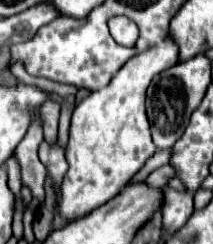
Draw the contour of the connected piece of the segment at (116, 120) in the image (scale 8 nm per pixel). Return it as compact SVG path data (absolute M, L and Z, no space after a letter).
M168 34L168 38L136 56L132 56L112 78L112 82L106 88L100 88L96 92L90 92L88 98L84 98L72 112L72 124L70 124L70 140L66 144L66 162L68 162L68 172L64 174L64 180L60 182L60 202L58 202L58 212L60 216L70 222L84 218L90 214L94 208L100 204L112 200L130 180L132 176L144 166L144 162L154 154L156 146L150 138L150 128L148 128L148 118L144 110L144 100L146 100L146 88L152 82L152 78L166 70L168 66L174 66L178 62L178 48Z

